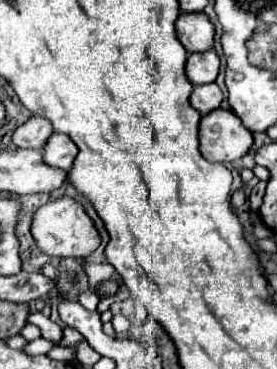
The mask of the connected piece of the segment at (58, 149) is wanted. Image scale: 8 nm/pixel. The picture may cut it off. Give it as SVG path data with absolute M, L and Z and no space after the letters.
M52 134L44 146L44 162L52 168L68 170L76 154L78 154L78 148L66 134Z

